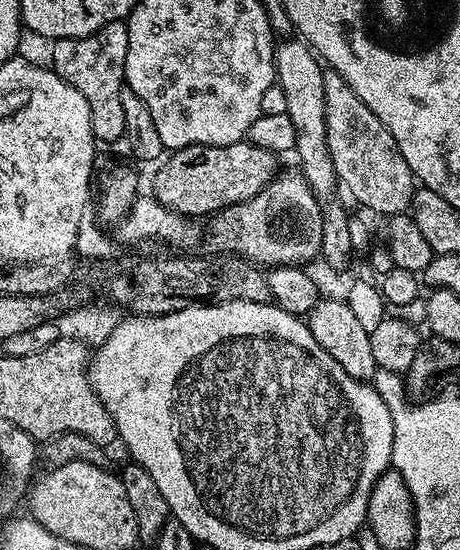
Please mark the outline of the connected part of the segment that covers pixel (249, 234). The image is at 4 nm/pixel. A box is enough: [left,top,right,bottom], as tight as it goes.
[209,173,322,268]

